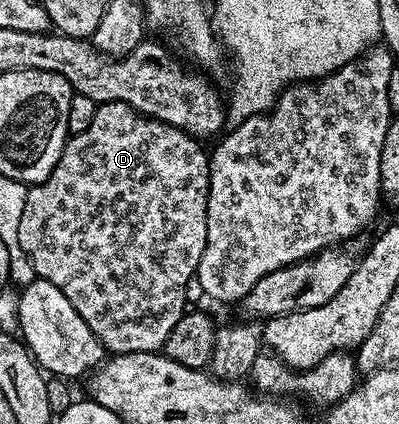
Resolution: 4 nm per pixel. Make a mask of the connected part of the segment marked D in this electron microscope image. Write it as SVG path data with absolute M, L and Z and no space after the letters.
M107 102L98 104L95 118L91 118L91 126L83 130L83 134L75 134L65 141L65 149L51 174L43 182L32 185L26 191L23 202L23 218L19 218L19 246L21 252L33 264L34 273L40 279L51 282L51 286L59 286L75 306L79 318L91 326L94 334L101 339L101 344L110 353L119 352L156 352L164 349L167 334L175 330L175 322L187 311L185 291L197 275L197 267L203 258L203 250L207 242L207 202L209 201L209 158L210 153L200 148L194 137L183 130L172 128L162 120L152 120L142 116L131 106L123 102Z

